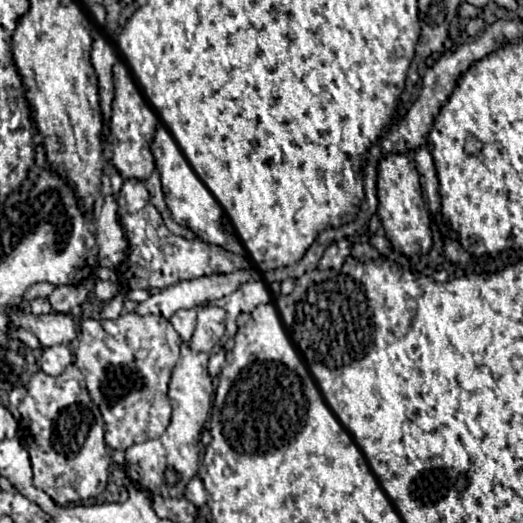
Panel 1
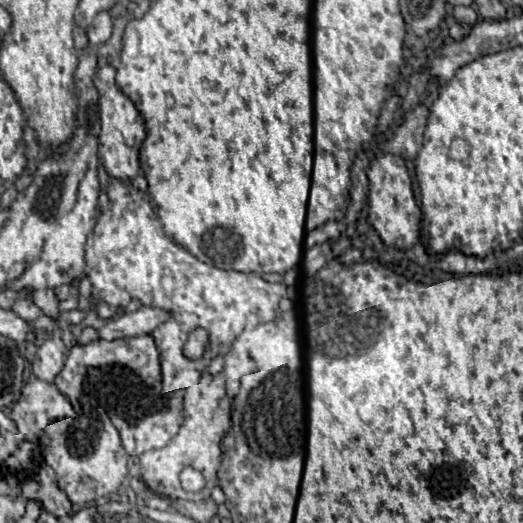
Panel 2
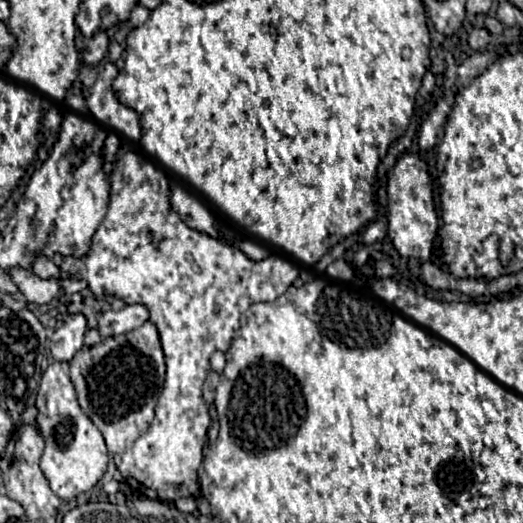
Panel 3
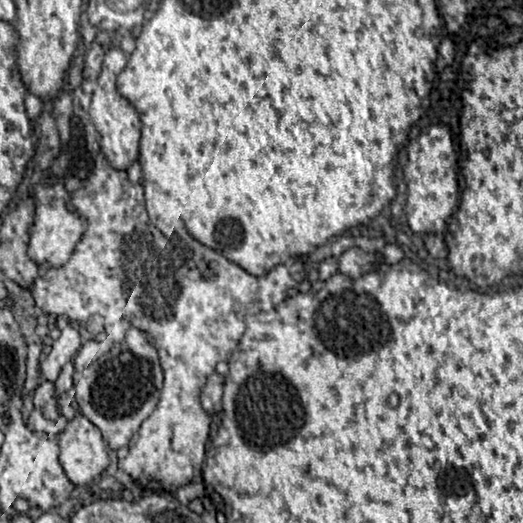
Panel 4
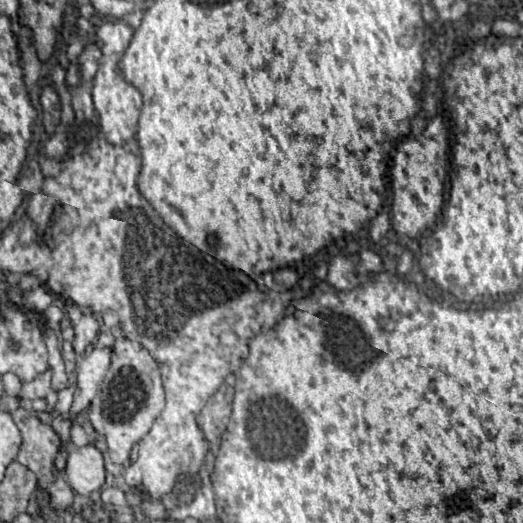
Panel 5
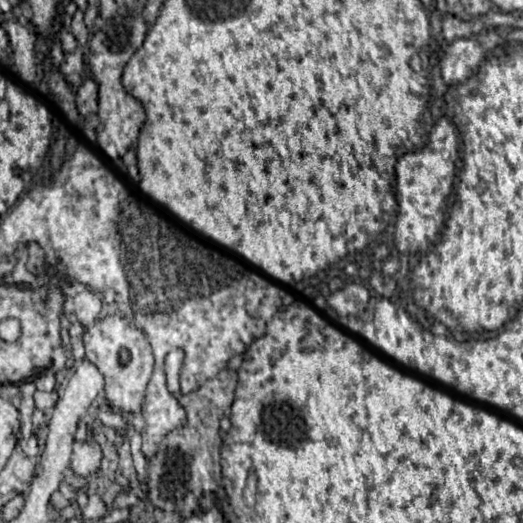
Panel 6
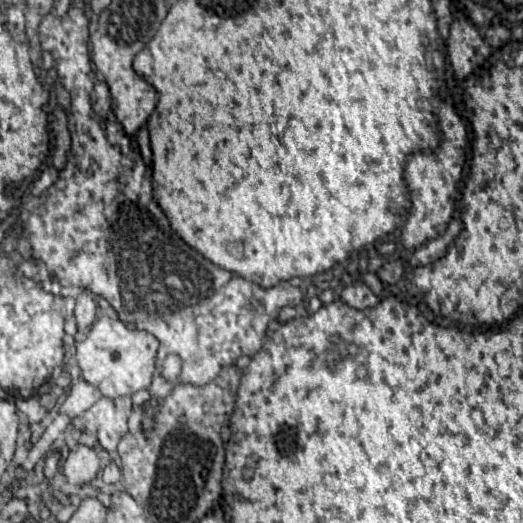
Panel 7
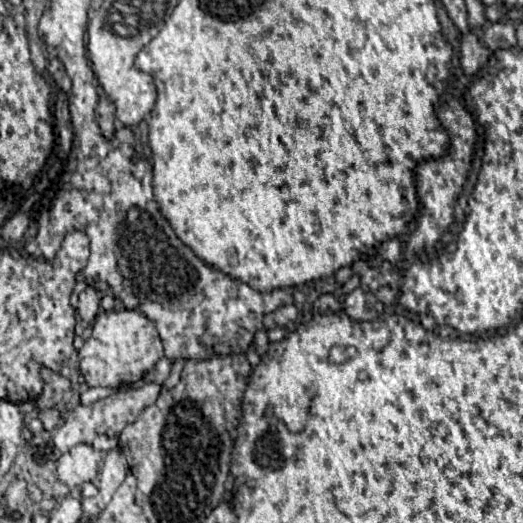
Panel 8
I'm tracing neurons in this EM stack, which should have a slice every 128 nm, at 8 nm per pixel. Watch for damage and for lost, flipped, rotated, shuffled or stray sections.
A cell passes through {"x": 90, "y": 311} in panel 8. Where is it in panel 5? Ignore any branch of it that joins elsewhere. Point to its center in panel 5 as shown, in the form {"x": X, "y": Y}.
{"x": 86, "y": 333}

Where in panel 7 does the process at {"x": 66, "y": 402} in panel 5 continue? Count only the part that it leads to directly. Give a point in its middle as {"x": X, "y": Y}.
{"x": 32, "y": 407}

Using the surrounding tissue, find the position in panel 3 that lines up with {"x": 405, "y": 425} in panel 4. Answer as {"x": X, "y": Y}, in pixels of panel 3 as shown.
{"x": 406, "y": 422}

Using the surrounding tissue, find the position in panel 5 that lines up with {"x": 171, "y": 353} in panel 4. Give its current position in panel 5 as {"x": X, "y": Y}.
{"x": 172, "y": 367}

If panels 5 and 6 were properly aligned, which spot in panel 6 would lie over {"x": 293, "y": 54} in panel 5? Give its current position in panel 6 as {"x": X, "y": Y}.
{"x": 295, "y": 66}

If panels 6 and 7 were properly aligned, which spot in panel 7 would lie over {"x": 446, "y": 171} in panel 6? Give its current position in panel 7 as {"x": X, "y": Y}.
{"x": 451, "y": 164}

